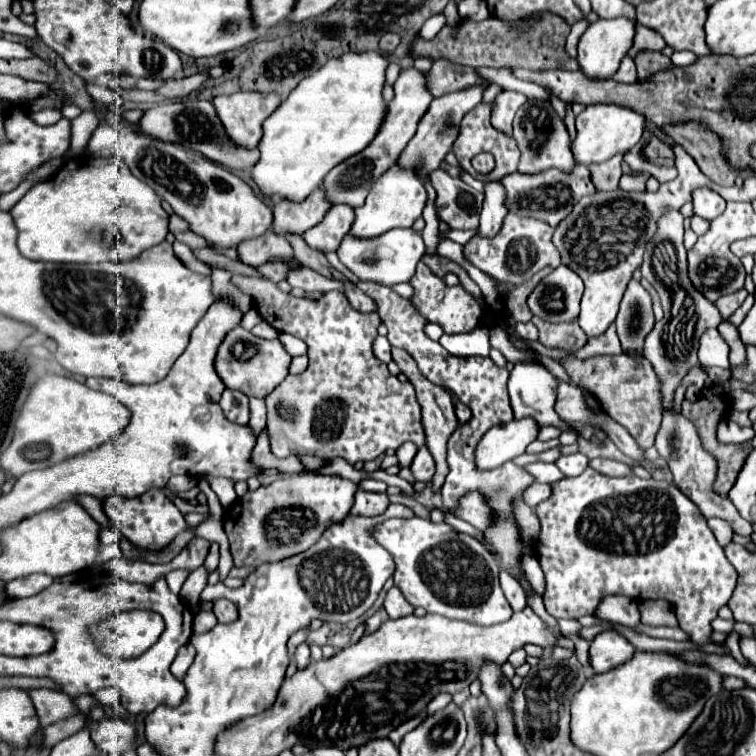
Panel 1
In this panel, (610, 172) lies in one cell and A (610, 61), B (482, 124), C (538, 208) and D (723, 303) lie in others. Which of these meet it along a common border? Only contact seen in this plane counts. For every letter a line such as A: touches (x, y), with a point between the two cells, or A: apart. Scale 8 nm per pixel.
A: apart
B: apart
C: touches (591, 178)
D: apart

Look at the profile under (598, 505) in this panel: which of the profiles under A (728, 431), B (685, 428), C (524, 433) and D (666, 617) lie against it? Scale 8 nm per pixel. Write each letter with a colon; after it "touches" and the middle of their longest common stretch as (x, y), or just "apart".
A: apart
B: touches (690, 500)
C: apart
D: touches (668, 602)

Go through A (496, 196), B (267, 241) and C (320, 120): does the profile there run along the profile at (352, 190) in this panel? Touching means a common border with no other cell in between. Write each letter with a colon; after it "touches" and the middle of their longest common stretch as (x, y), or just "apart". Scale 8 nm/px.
A: apart
B: apart
C: touches (359, 150)

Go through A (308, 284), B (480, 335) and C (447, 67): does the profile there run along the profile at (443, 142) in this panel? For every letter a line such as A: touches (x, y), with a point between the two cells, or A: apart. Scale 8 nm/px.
A: apart
B: apart
C: touches (458, 89)

